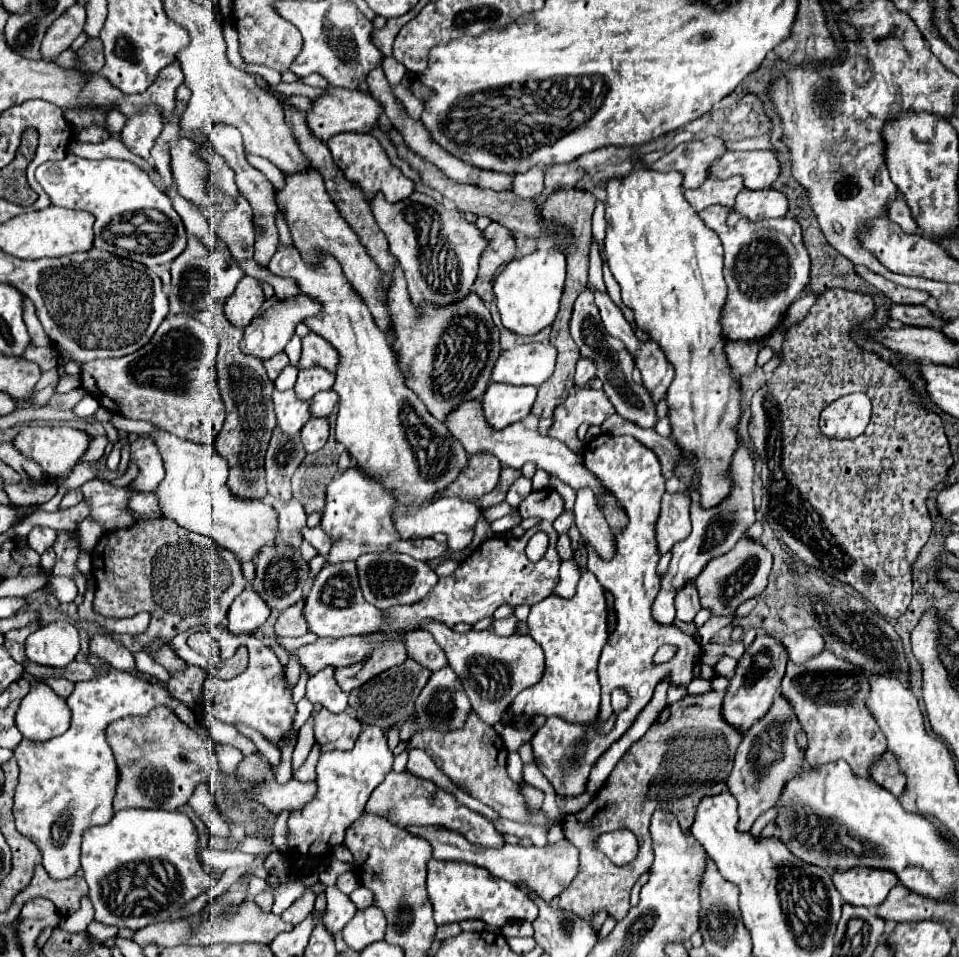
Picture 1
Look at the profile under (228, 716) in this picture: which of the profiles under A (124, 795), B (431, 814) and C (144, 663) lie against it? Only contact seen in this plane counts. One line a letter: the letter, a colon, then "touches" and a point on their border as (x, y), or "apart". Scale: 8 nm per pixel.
A: apart
B: apart
C: apart

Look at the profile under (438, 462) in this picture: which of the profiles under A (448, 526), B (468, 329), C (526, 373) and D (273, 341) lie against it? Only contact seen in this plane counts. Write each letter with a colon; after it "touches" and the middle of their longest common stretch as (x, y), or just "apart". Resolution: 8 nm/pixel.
A: touches (415, 504)
B: touches (412, 389)
C: apart
D: touches (318, 300)

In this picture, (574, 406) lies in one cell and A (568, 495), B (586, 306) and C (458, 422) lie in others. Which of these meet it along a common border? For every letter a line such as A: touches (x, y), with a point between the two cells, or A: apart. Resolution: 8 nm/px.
A: apart
B: touches (609, 399)
C: touches (564, 443)

